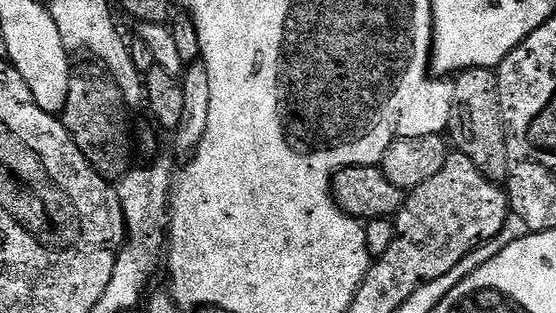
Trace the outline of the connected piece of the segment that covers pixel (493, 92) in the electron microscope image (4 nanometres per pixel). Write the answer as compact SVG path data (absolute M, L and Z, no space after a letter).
M465 69L455 78L452 90L452 118L447 127L455 152L466 155L486 179L497 183L508 180L508 148L504 130L504 112L500 106L500 92L496 73L490 69Z

